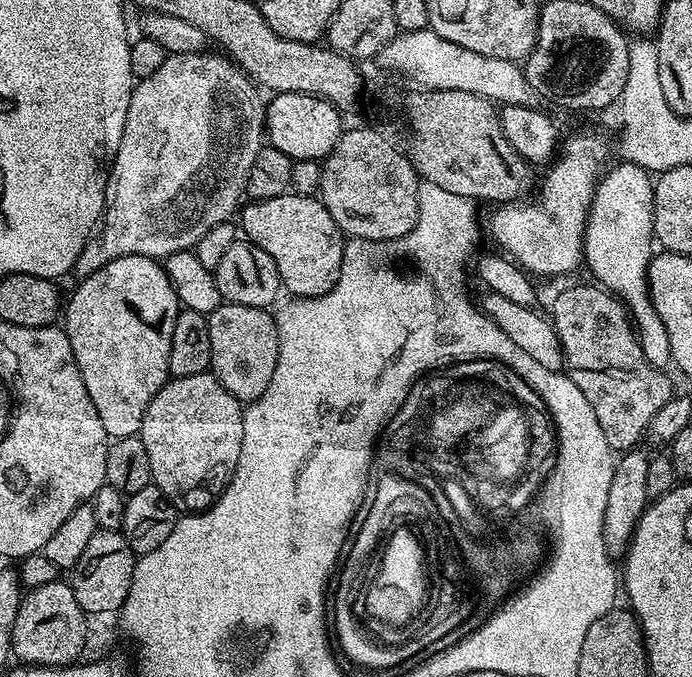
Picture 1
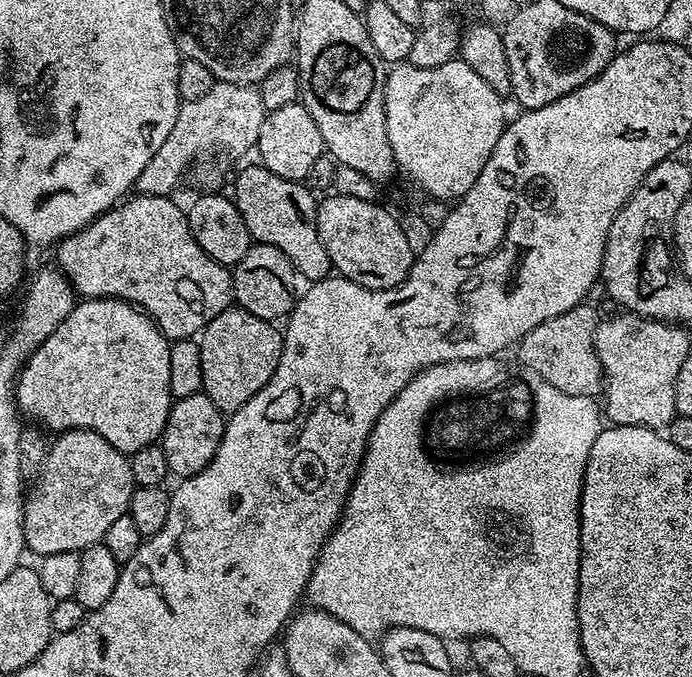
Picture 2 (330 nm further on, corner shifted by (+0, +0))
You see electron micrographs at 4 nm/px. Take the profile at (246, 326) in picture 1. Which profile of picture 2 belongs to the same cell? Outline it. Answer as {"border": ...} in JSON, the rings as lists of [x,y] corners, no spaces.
{"border":[[[229,306],[199,333],[202,391],[221,412],[231,414],[246,406],[246,402],[274,378],[274,370],[278,370],[278,362],[284,353],[284,337],[276,327],[273,321],[258,318],[242,307]]]}

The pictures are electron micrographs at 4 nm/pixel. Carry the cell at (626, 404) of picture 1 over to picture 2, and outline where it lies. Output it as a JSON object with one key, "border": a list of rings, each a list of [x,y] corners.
{"border":[[[588,302],[575,304],[566,314],[546,318],[518,341],[521,362],[533,372],[533,377],[562,390],[562,394],[599,397],[606,387],[604,367],[596,353],[596,327],[601,319],[601,313],[596,313]]]}

